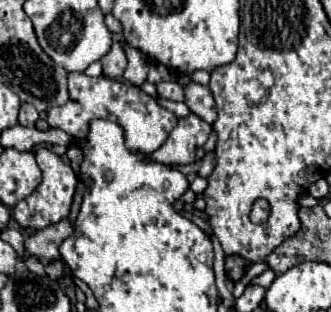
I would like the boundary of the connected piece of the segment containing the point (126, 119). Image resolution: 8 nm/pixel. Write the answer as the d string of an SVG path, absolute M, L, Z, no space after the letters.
M68 73L68 91L70 91L68 101L48 111L48 123L50 127L58 127L66 131L74 139L86 137L88 123L92 119L108 119L124 129L126 145L130 151L154 153L168 139L170 131L178 123L172 111L160 107L150 95L146 95L144 91L122 79L110 79L104 75L88 77L84 73Z

